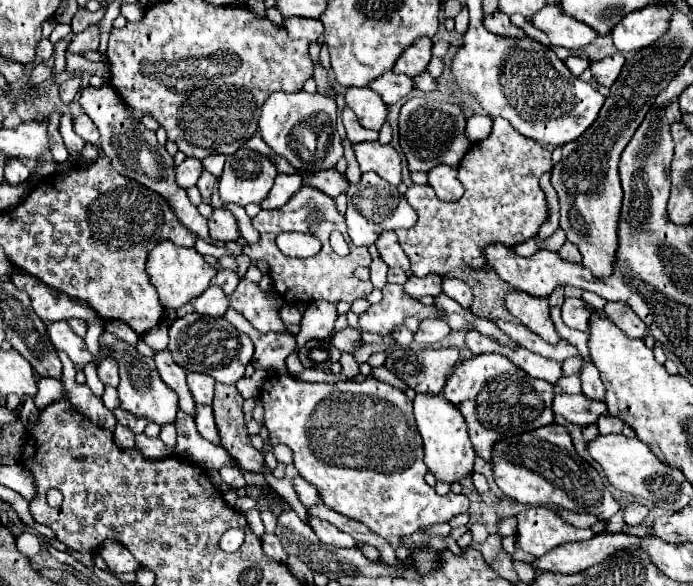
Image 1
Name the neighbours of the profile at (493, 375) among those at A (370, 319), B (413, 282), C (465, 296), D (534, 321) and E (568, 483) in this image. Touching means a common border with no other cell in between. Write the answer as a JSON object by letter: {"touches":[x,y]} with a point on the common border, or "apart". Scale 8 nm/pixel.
{"A":"apart","B":"apart","C":"apart","D":"apart","E":{"touches":[516,435]}}

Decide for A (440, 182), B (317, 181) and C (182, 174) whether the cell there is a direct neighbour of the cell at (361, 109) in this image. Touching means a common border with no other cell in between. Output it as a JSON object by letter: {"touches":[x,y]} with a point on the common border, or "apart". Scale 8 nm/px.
{"A":"apart","B":"apart","C":"apart"}

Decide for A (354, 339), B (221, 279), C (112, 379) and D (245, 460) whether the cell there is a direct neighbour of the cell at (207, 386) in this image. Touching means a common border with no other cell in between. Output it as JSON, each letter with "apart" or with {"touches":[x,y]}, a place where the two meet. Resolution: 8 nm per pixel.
{"A":"apart","B":"apart","C":"apart","D":{"touches":[213,392]}}

